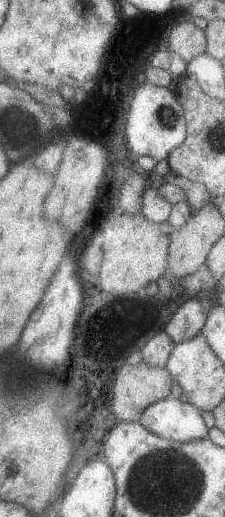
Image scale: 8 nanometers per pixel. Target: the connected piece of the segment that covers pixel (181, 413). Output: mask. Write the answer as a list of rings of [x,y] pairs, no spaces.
[[[173,396],[151,405],[140,423],[152,433],[179,443],[207,439],[201,410]]]

